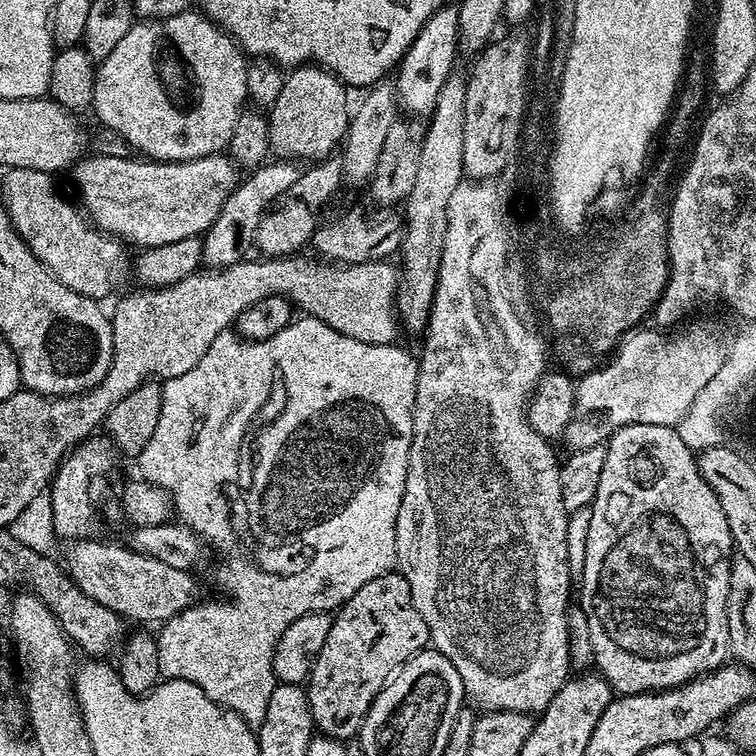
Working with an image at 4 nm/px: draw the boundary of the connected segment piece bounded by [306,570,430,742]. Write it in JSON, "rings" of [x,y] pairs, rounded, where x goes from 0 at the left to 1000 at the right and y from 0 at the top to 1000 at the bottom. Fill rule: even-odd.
{"rings":[[[520,754],[484,770],[474,786],[468,786],[438,816],[431,849],[426,849],[426,860],[421,860],[413,874],[413,889],[405,901],[409,939],[417,967],[439,979],[460,981],[460,978],[475,975],[476,962],[495,929],[495,923],[524,893],[524,888],[548,865],[562,861],[567,856],[566,829],[558,823],[558,812],[548,807],[548,796],[542,791],[542,775],[528,755]]]}

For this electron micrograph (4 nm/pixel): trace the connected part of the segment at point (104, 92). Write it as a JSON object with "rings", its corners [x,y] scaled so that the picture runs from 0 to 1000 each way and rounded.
{"rings":[[[250,13],[241,19],[230,19],[225,24],[213,26],[185,26],[176,30],[175,38],[151,61],[151,67],[140,78],[131,81],[127,91],[127,107],[124,108],[124,130],[122,131],[120,147],[127,148],[127,153],[136,168],[151,172],[164,180],[171,197],[180,196],[187,208],[198,212],[255,212],[269,206],[284,206],[295,202],[304,188],[304,177],[310,177],[310,161],[315,161],[315,151],[321,148],[328,132],[328,115],[325,103],[328,102],[329,81],[325,70],[291,33],[276,26],[269,16],[263,13]]]}

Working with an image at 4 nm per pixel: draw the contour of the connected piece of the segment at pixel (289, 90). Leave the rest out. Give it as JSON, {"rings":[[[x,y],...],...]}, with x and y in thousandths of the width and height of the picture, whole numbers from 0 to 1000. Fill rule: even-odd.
{"rings":[[[402,82],[377,99],[368,135],[353,149],[357,197],[369,210],[388,214],[419,214],[433,210],[454,192],[460,177],[463,136],[454,106],[427,87]]]}

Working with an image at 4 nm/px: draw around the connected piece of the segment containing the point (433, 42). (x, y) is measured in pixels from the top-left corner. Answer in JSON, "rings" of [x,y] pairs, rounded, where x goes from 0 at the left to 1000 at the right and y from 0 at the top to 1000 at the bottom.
{"rings":[[[589,8],[581,11],[569,25],[553,40],[545,60],[526,86],[525,103],[521,103],[526,138],[534,143],[541,155],[565,156],[570,153],[574,140],[579,135],[579,124],[590,103],[604,89],[603,74],[608,62],[608,36],[606,34],[607,9]]]}

